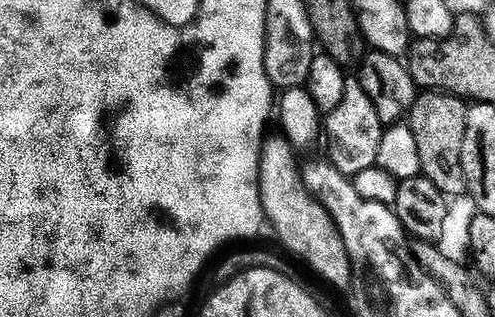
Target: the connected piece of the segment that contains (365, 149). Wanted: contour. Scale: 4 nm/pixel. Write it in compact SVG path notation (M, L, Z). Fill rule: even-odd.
M348 76L345 92L337 103L337 108L326 111L321 122L325 142L327 138L326 157L337 168L337 172L350 176L375 165L384 125L381 116L377 116L377 108L373 108L373 100L365 96L365 88L361 88L358 77Z

